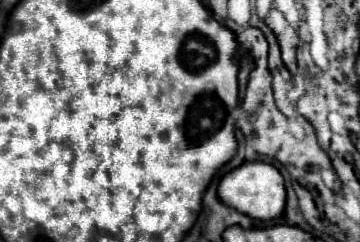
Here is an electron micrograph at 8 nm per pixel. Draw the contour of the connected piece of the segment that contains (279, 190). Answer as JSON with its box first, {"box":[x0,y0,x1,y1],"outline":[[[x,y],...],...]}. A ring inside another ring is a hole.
{"box":[218,161,286,221],"outline":[[[250,161],[242,163],[240,167],[232,169],[224,175],[224,179],[218,185],[218,197],[232,209],[260,221],[276,219],[284,213],[286,205],[286,189],[284,189],[284,177],[274,165],[262,163],[262,161]]]}

